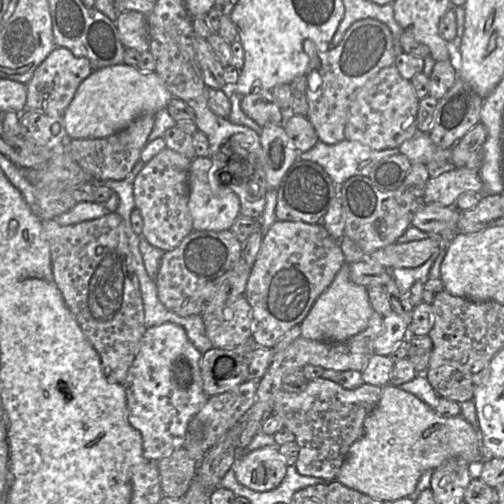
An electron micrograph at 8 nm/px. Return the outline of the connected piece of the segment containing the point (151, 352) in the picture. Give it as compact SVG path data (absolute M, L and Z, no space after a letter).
M166 322L146 328L135 359L130 366L123 387L126 392L128 420L141 433L143 456L158 461L183 447L187 427L192 418L201 410L209 397L203 390L199 362L202 354L189 341L183 327Z

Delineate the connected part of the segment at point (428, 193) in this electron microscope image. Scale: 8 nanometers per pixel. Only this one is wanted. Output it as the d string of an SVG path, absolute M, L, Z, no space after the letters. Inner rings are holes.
M454 168L440 175L431 175L426 185L424 202L450 207L464 193L483 195L482 181L476 171Z

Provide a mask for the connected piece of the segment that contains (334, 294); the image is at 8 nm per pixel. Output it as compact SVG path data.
M343 263L332 283L315 300L309 313L299 324L301 336L321 342L342 342L366 329L372 314L367 287L353 283L349 277L350 263Z

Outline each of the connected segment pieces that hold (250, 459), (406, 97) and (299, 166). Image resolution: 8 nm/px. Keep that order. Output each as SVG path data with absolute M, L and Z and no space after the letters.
M262 447L237 457L231 468L240 484L258 492L265 492L281 484L288 466L278 448Z
M394 65L384 67L355 92L344 129L345 139L358 141L373 150L399 148L404 141L412 138L418 133L418 108L419 99L414 93L410 80L405 80Z
M298 159L285 173L277 190L275 216L281 221L301 221L308 224L322 222L330 200L337 195L337 186L317 163Z

